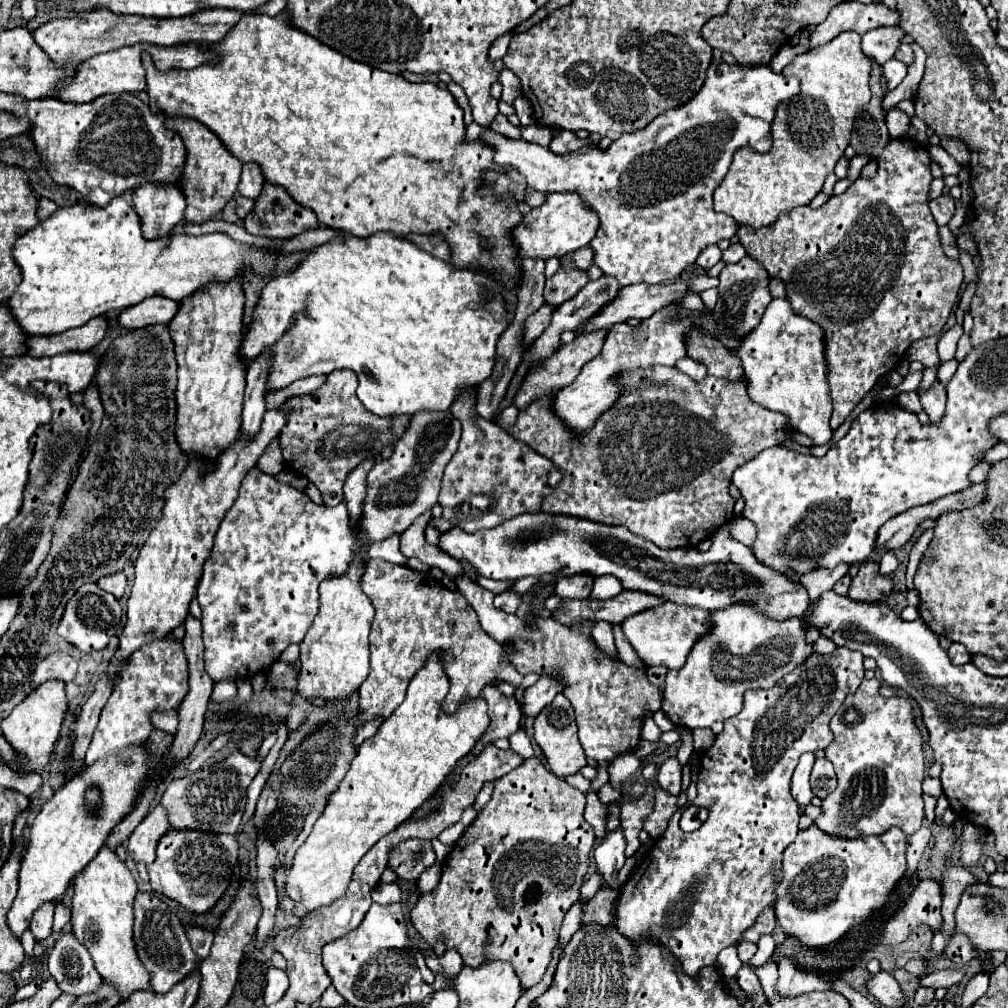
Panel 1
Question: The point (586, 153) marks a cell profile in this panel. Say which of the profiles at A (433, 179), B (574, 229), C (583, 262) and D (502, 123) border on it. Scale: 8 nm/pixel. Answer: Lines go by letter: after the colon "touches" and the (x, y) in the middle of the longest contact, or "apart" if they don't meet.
A: touches (492, 153)
B: touches (585, 205)
C: touches (593, 253)
D: touches (504, 135)

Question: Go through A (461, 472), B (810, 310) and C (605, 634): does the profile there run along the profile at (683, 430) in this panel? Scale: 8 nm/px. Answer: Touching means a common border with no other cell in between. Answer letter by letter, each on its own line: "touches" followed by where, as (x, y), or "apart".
A: touches (545, 457)
B: apart
C: apart

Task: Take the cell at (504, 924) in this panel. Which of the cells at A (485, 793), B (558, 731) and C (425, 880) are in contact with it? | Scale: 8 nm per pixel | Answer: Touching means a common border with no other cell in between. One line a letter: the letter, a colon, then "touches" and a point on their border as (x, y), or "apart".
A: touches (489, 798)
B: touches (555, 773)
C: touches (436, 885)

